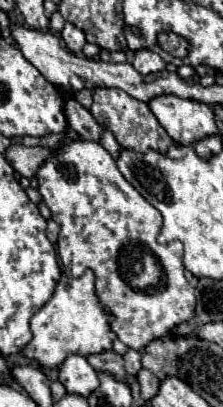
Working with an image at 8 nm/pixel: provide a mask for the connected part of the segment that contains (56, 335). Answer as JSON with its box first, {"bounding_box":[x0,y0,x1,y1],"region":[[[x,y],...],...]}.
{"bounding_box":[22,271,116,369],"region":[[[86,271],[82,277],[64,277],[60,279],[52,301],[44,305],[30,321],[32,341],[22,349],[22,355],[30,361],[38,361],[42,367],[54,369],[64,363],[68,355],[94,355],[106,349],[112,349],[116,333],[110,323],[114,321],[112,313],[98,301],[94,291],[94,271]]]}

